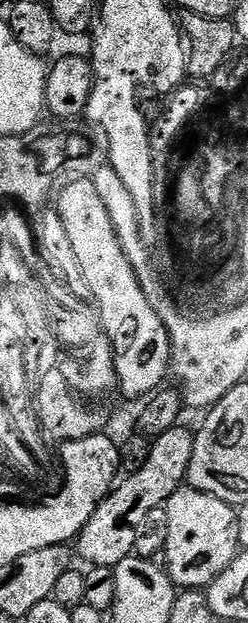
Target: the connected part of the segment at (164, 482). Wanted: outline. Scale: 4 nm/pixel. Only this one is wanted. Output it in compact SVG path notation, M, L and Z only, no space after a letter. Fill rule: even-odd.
M183 424L172 425L170 430L154 439L145 466L139 472L126 475L112 489L79 533L78 557L80 554L91 568L113 568L121 564L121 560L132 557L136 553L135 545L139 542L139 529L146 524L147 517L158 506L160 509L167 503L169 496L173 496L173 492L186 483L189 456L193 456L194 443L194 433L190 429L187 431Z

